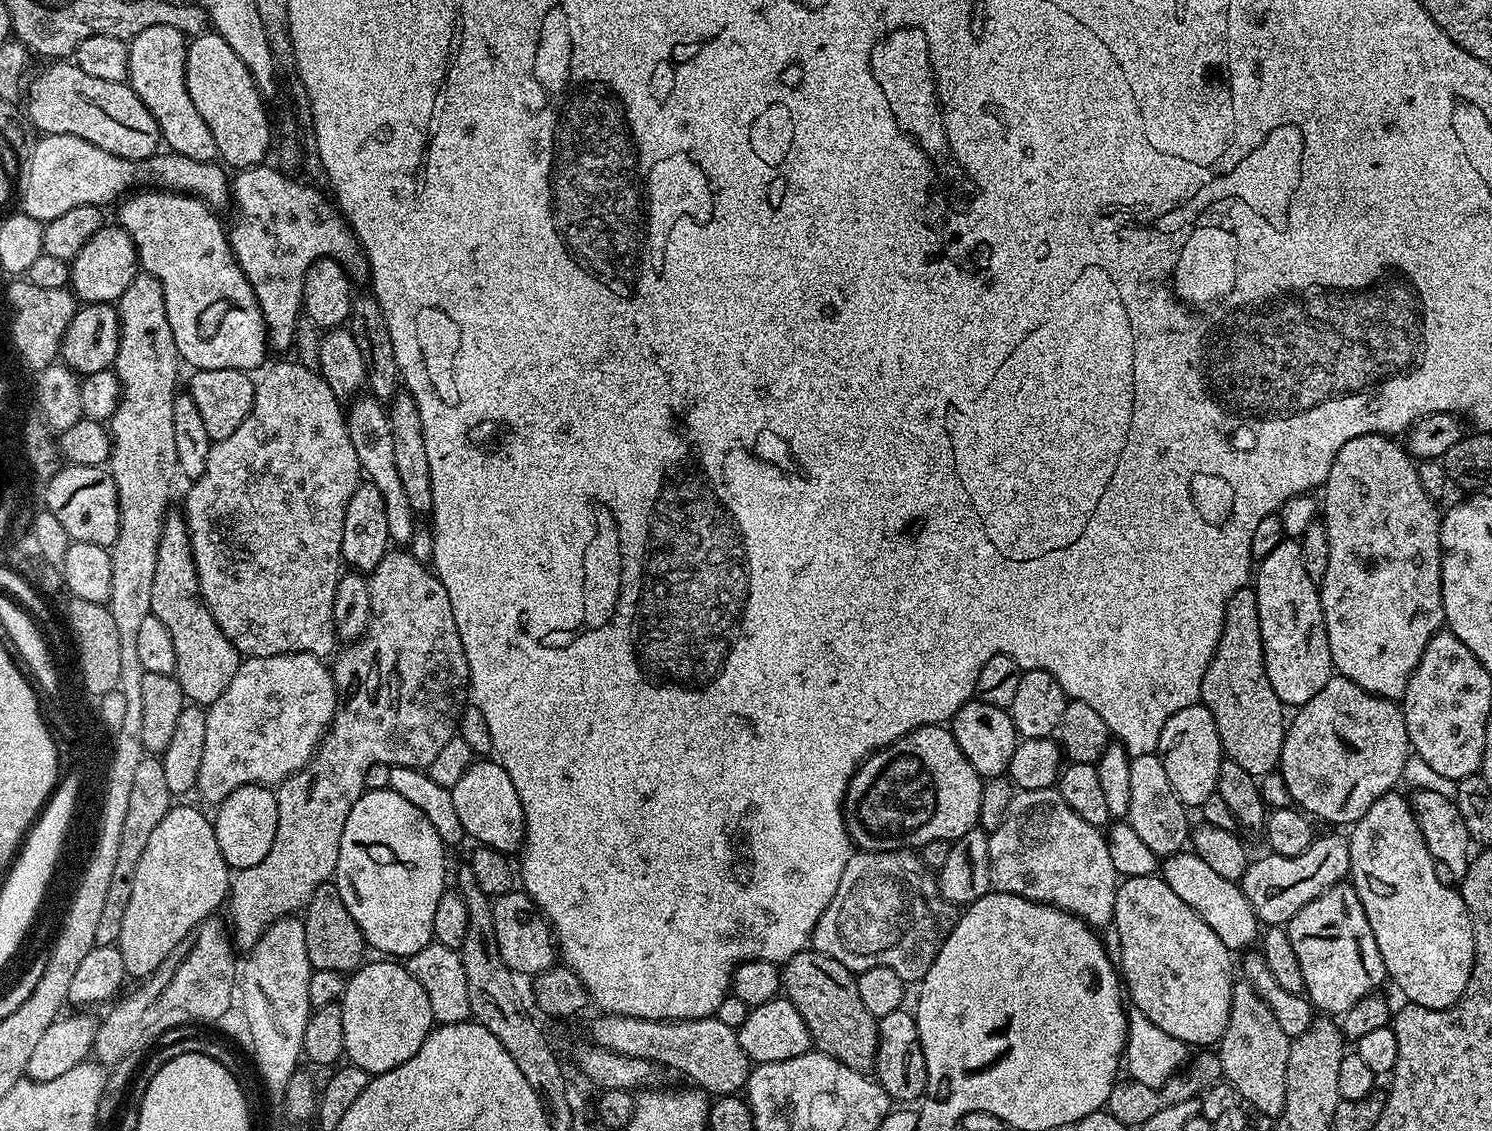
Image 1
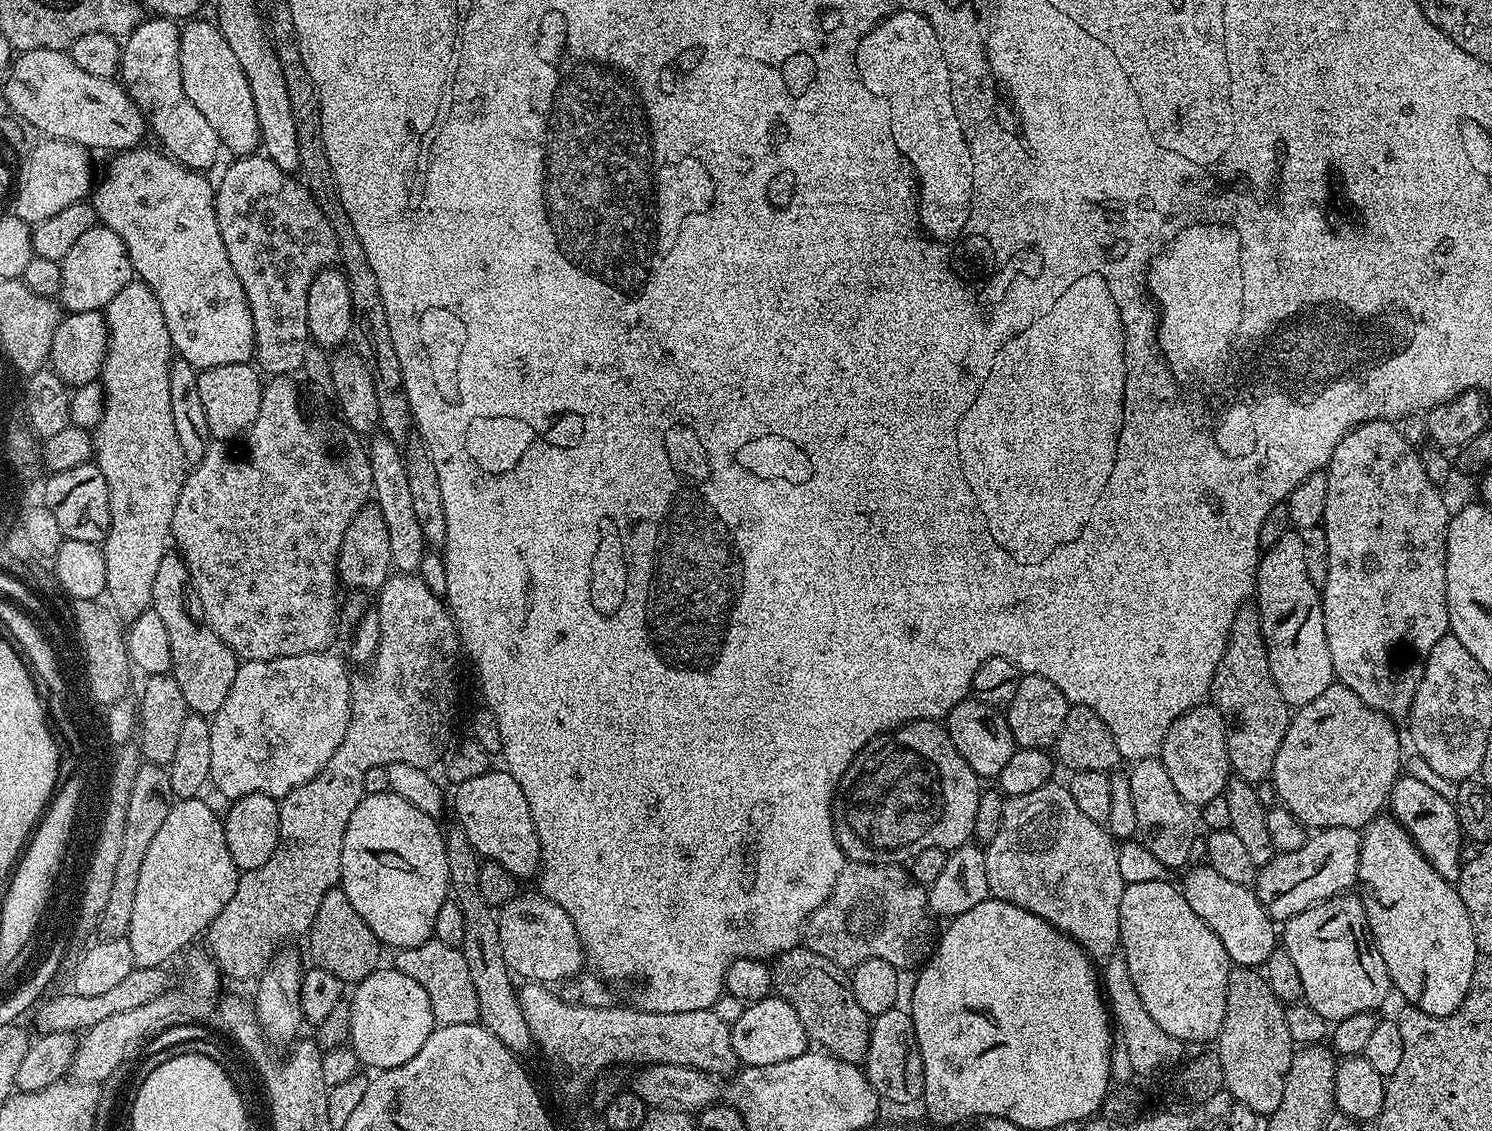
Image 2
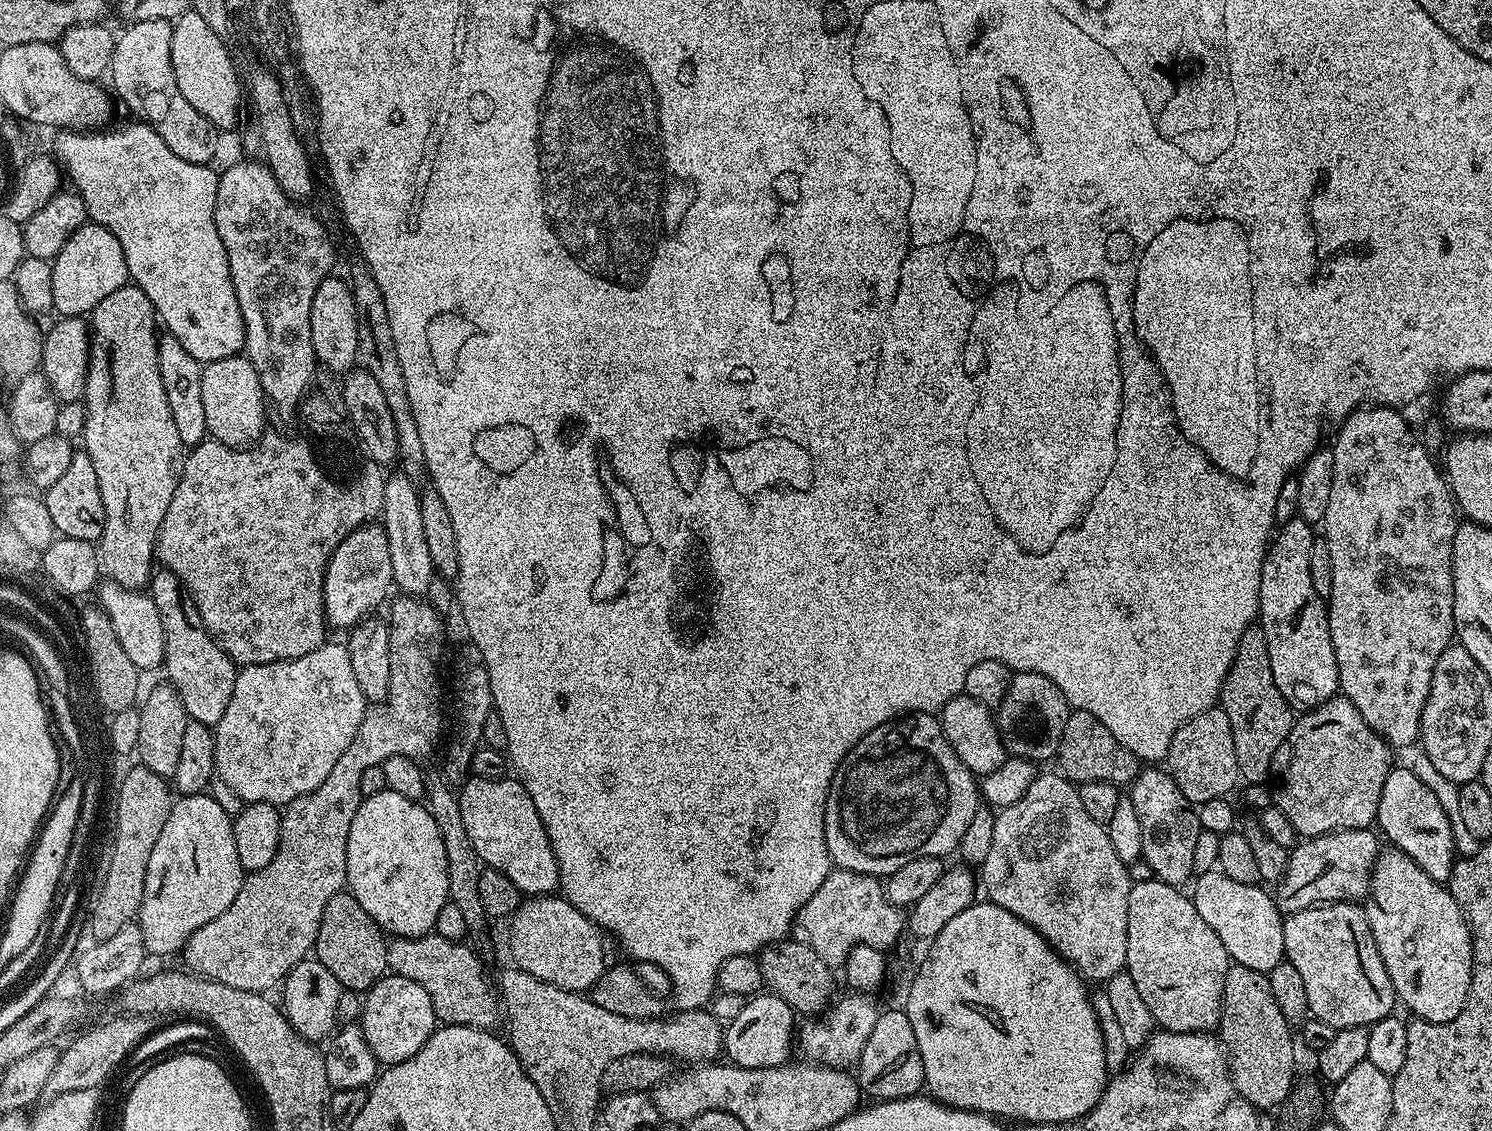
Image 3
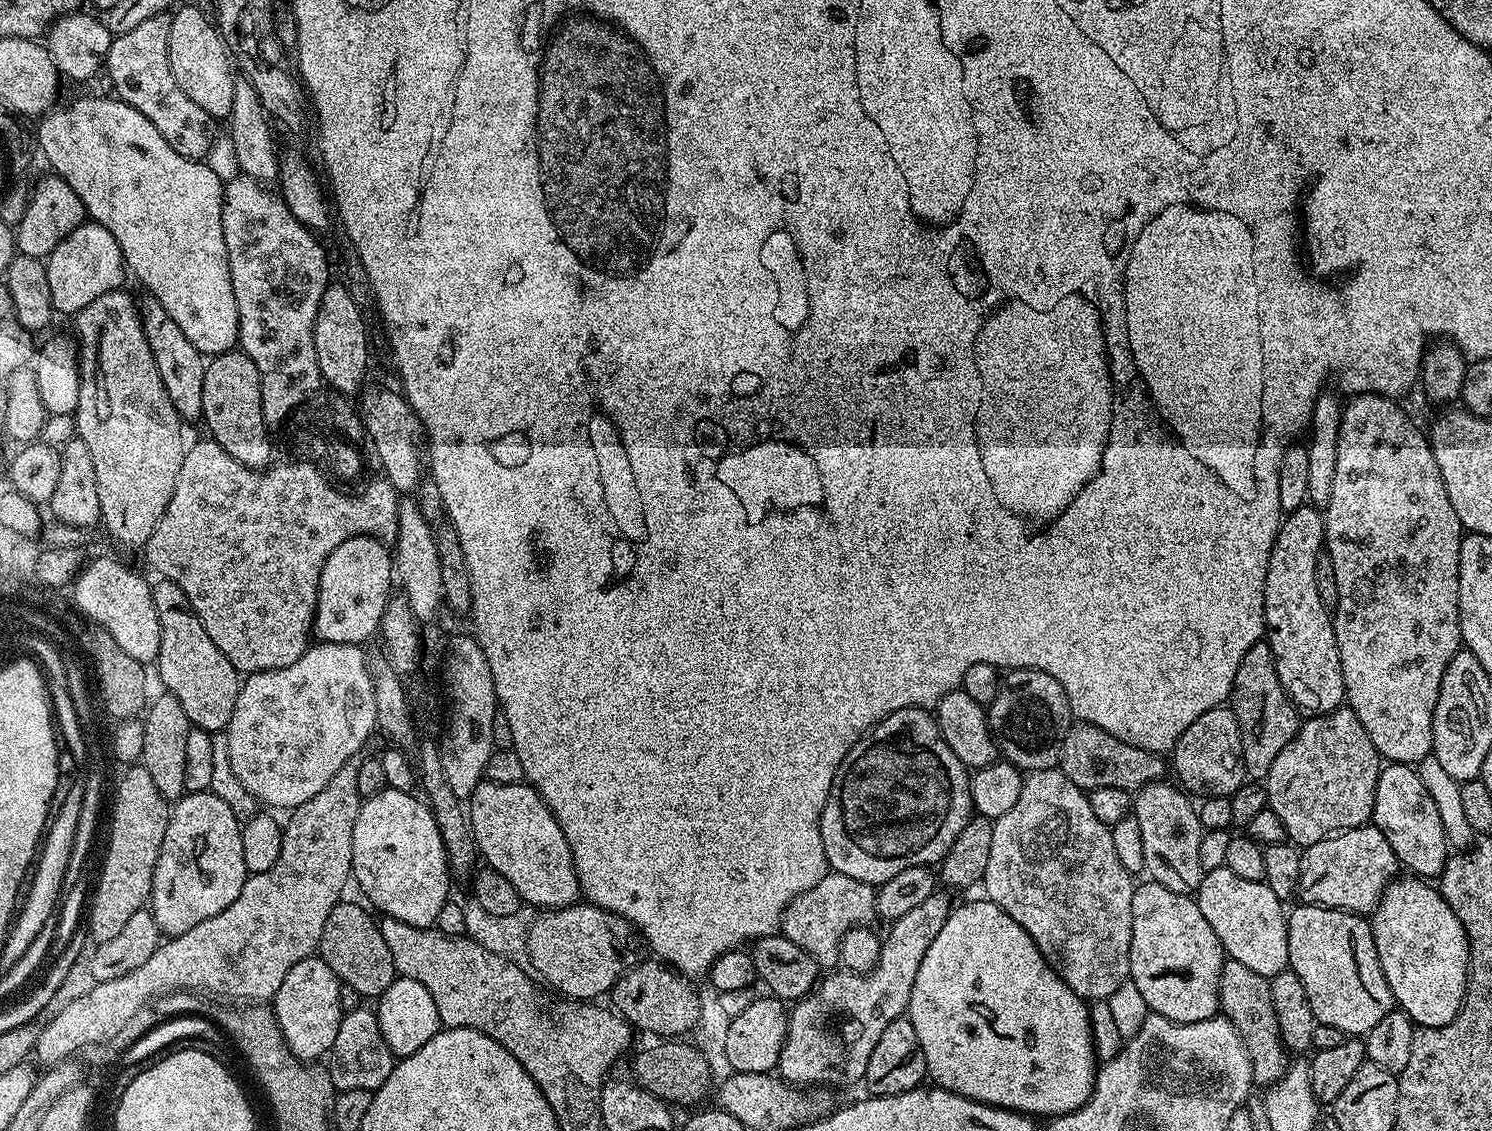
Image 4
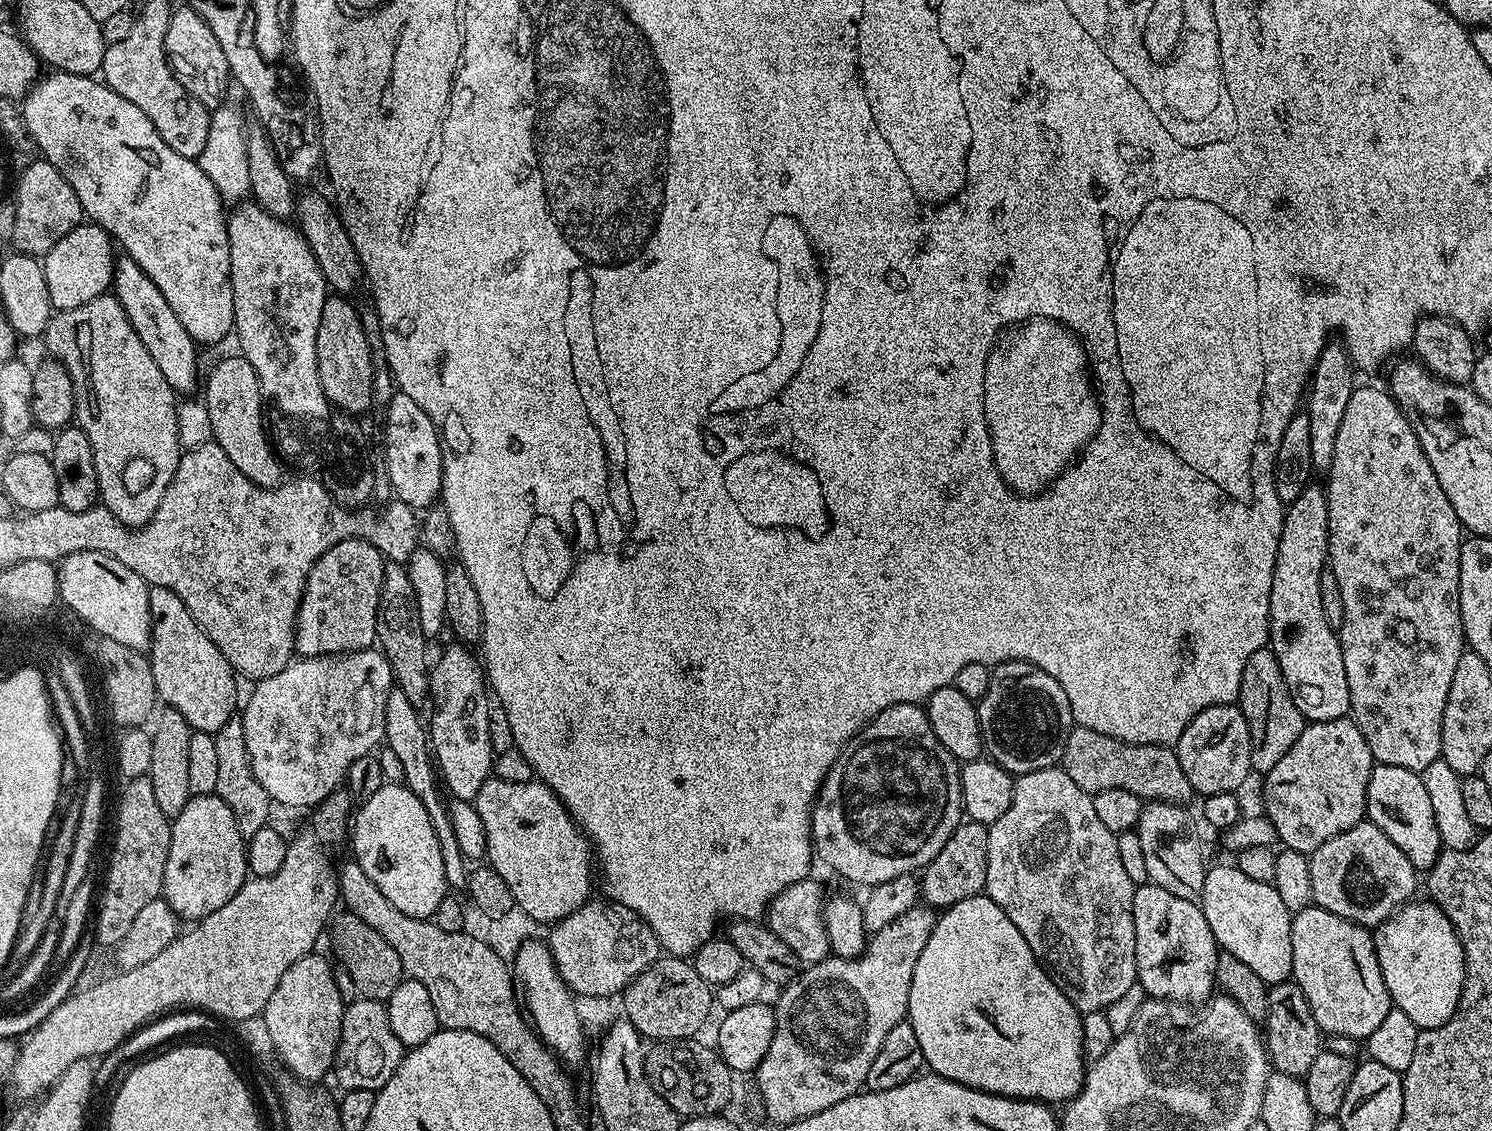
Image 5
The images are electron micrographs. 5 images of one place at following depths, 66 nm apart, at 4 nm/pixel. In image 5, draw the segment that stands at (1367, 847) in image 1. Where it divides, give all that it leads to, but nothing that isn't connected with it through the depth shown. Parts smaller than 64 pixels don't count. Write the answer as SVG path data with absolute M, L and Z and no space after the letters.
M1420 899L1402 905L1390 919L1377 924L1372 941L1393 1005L1423 1030L1442 1026L1459 1008L1464 989L1464 951L1450 918L1431 899Z

